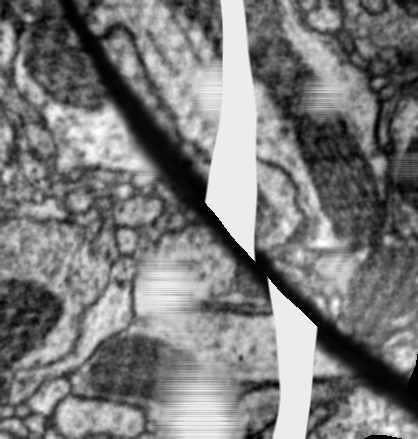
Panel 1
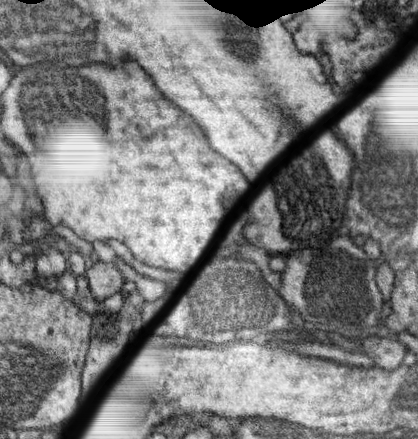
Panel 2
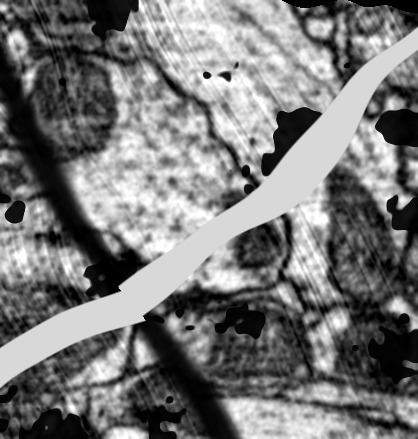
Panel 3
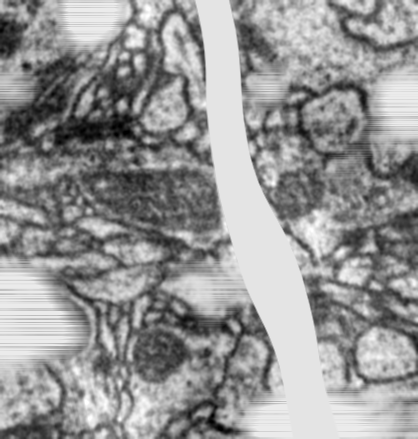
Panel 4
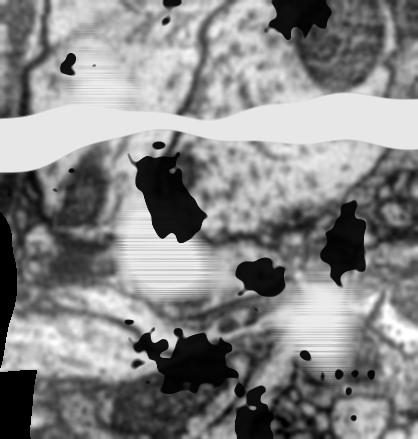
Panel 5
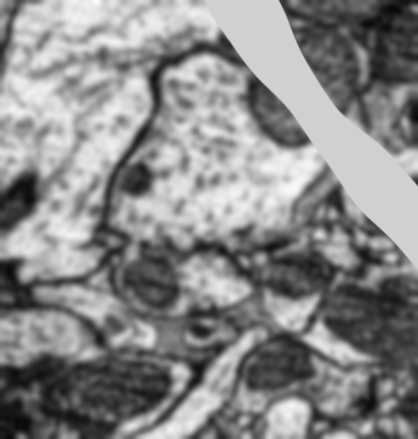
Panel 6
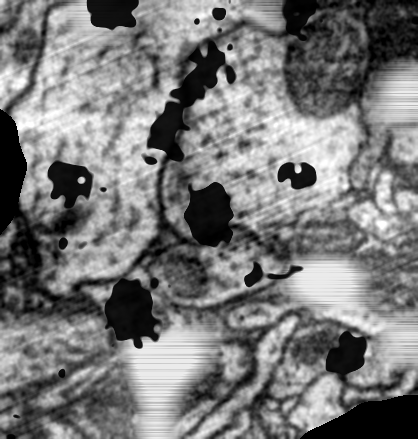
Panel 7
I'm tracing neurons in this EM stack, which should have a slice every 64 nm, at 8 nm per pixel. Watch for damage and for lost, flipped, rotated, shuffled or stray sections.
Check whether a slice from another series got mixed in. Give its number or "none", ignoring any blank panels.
4

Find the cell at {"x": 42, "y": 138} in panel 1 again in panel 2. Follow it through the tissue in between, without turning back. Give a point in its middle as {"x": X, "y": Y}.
{"x": 17, "y": 202}

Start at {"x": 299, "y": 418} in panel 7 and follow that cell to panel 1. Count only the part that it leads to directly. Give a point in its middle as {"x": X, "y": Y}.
{"x": 76, "y": 418}

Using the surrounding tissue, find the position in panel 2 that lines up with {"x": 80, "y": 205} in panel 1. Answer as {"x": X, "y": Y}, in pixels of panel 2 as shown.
{"x": 55, "y": 267}

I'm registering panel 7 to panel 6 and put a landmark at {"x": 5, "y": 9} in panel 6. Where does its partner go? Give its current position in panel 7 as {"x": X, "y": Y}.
{"x": 36, "y": 18}

